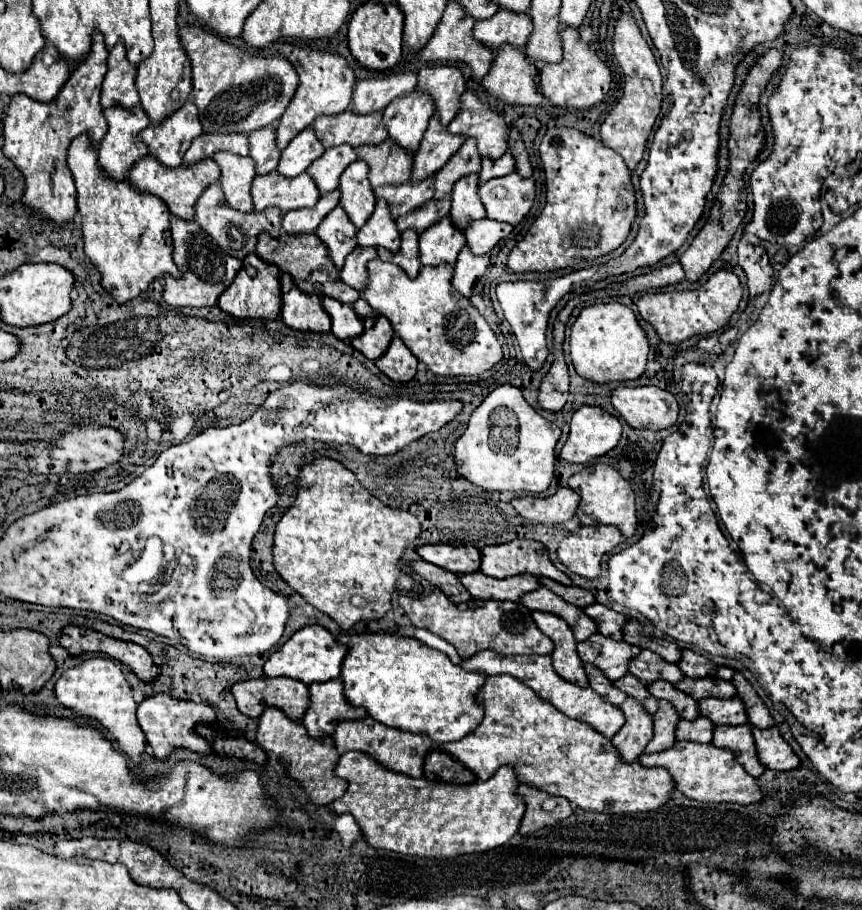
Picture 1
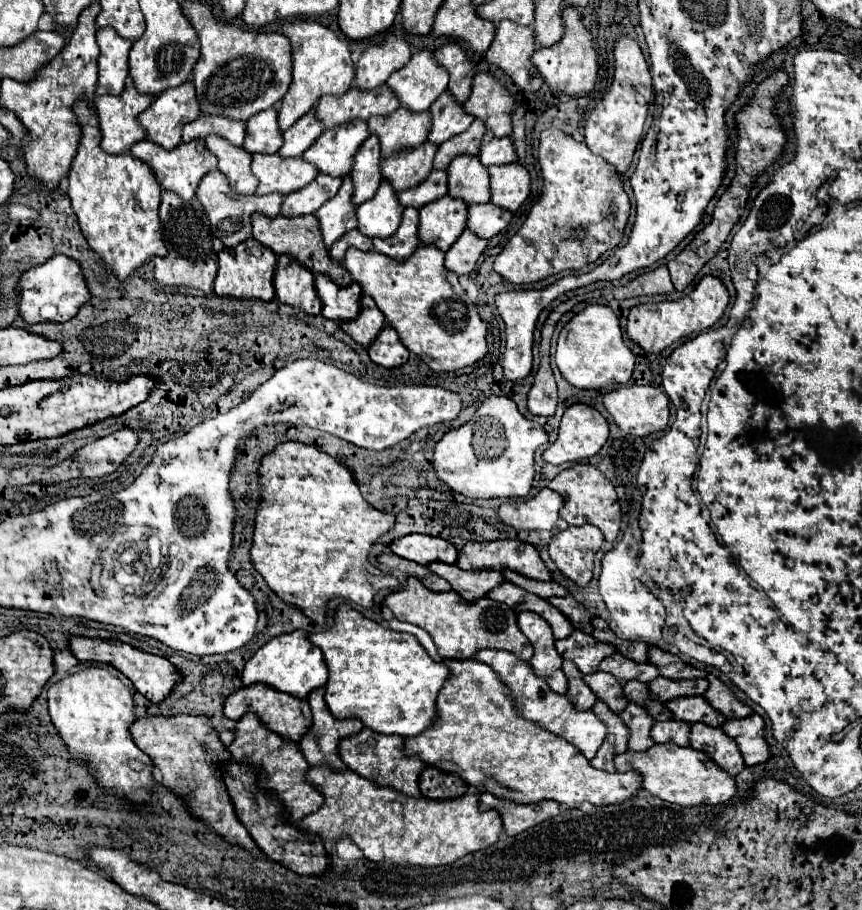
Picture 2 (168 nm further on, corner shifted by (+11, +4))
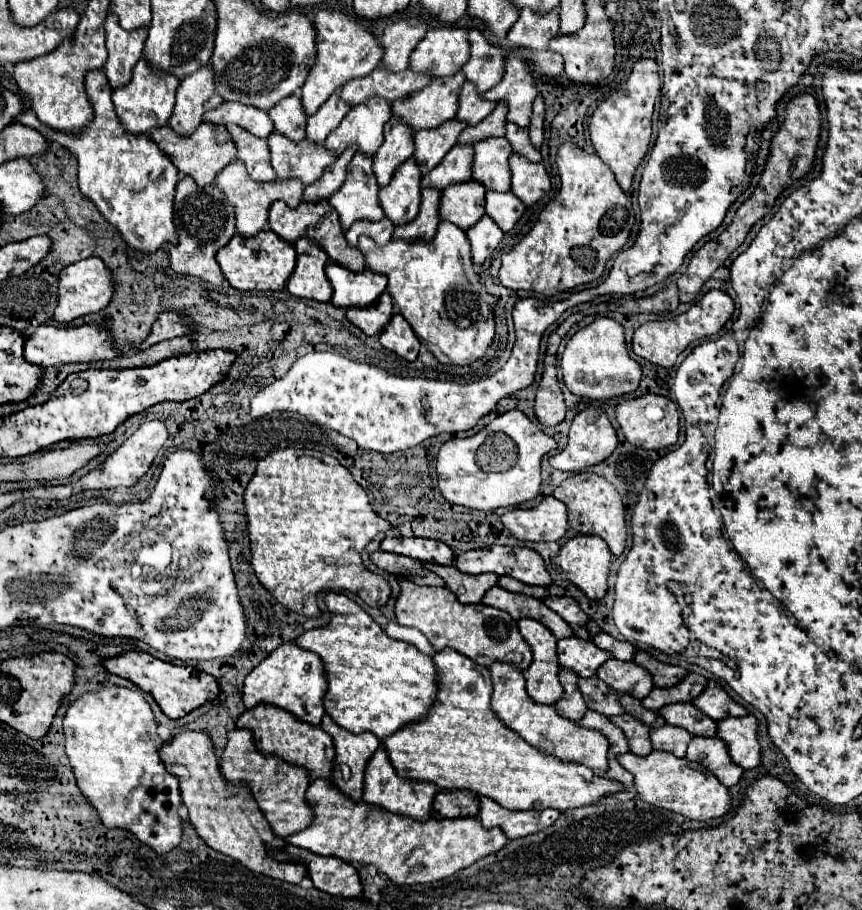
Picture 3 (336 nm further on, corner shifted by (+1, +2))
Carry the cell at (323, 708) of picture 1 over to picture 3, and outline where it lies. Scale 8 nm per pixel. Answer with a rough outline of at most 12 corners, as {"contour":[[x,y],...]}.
{"contour":[[328,715],[320,725],[334,739],[332,781],[360,801],[364,769],[380,739],[352,735]]}

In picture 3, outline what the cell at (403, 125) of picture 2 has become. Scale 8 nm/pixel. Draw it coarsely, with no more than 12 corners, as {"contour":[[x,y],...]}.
{"contour":[[462,73],[394,101],[392,117],[412,131],[454,119]]}

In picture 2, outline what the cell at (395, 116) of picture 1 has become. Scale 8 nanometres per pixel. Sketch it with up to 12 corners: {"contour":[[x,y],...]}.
{"contour":[[422,49],[388,77],[402,107],[420,113],[448,87]]}

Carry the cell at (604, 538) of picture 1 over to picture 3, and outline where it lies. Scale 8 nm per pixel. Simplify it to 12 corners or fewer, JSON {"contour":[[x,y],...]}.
{"contour":[[576,535],[558,559],[588,599],[604,597],[612,553]]}

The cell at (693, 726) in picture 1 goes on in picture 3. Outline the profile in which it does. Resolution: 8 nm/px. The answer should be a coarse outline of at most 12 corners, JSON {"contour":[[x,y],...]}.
{"contour":[[672,725],[650,731],[654,749],[684,757],[692,735]]}

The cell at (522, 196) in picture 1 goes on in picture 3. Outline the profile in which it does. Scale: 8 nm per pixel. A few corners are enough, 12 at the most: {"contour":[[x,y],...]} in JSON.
{"contour":[[510,155],[512,193],[534,205],[550,193],[542,163]]}

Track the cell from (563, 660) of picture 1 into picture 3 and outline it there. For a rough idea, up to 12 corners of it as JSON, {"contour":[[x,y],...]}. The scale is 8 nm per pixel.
{"contour":[[518,621],[534,651],[524,671],[536,703],[562,699],[556,637],[540,621]]}

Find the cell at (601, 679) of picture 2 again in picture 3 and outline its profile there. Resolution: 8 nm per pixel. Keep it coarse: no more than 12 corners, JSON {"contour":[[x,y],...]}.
{"contour":[[598,677],[578,679],[590,709],[608,717],[624,713],[618,695]]}

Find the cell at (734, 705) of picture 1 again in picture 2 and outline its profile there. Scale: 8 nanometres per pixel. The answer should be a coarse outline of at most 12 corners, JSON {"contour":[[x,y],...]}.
{"contour":[[680,697],[666,703],[672,719],[720,727],[726,717],[704,697]]}

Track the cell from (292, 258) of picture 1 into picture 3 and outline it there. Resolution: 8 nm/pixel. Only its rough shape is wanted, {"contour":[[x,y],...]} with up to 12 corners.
{"contour":[[322,201],[270,207],[270,229],[286,243],[316,241],[328,259],[364,271],[344,239],[338,213]]}

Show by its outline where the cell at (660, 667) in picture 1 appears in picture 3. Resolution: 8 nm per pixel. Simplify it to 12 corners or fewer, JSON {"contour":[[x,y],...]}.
{"contour":[[608,659],[596,675],[644,699],[654,683],[632,661]]}

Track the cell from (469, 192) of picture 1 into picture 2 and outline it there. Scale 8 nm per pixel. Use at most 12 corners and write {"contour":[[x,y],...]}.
{"contour":[[478,155],[448,165],[448,195],[490,201],[490,173]]}

